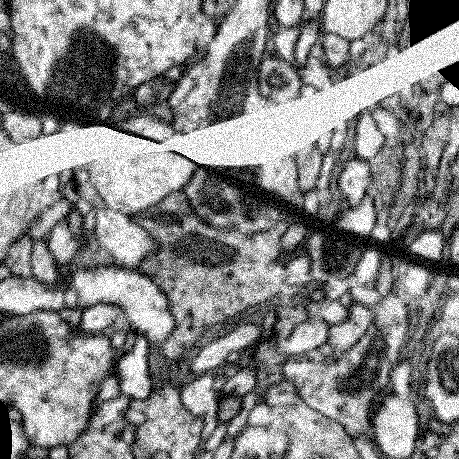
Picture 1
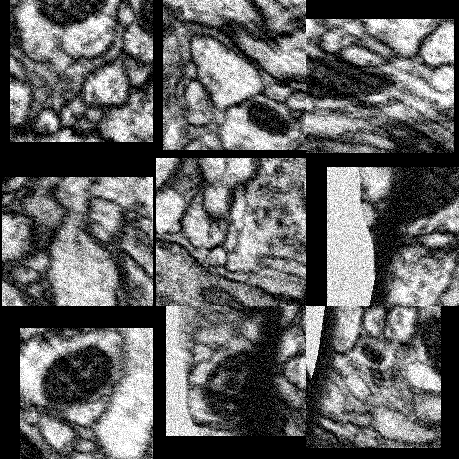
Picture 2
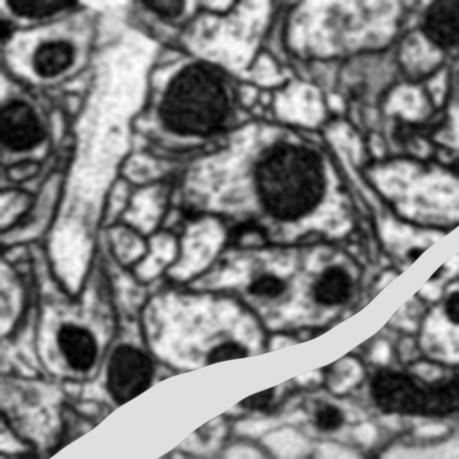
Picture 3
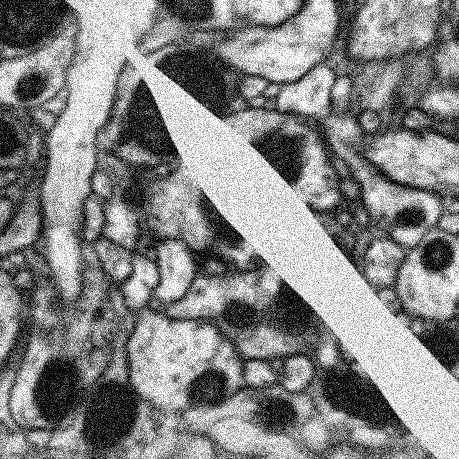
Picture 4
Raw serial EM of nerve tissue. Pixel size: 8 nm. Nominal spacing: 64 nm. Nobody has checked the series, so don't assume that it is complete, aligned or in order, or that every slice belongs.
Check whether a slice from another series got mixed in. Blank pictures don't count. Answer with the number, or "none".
1

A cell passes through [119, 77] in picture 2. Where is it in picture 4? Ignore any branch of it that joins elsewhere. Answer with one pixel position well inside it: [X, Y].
[443, 104]

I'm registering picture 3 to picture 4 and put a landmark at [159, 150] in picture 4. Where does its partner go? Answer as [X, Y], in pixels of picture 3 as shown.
[206, 131]

